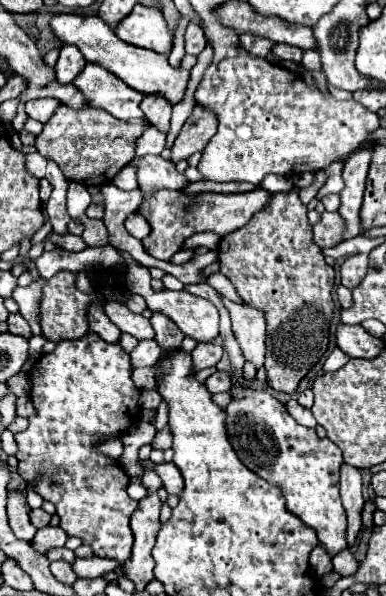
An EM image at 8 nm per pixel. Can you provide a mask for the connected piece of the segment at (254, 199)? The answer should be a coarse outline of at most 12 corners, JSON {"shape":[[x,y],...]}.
{"shape":[[158,190],[138,206],[144,250],[170,260],[196,232],[220,238],[270,192]]}

